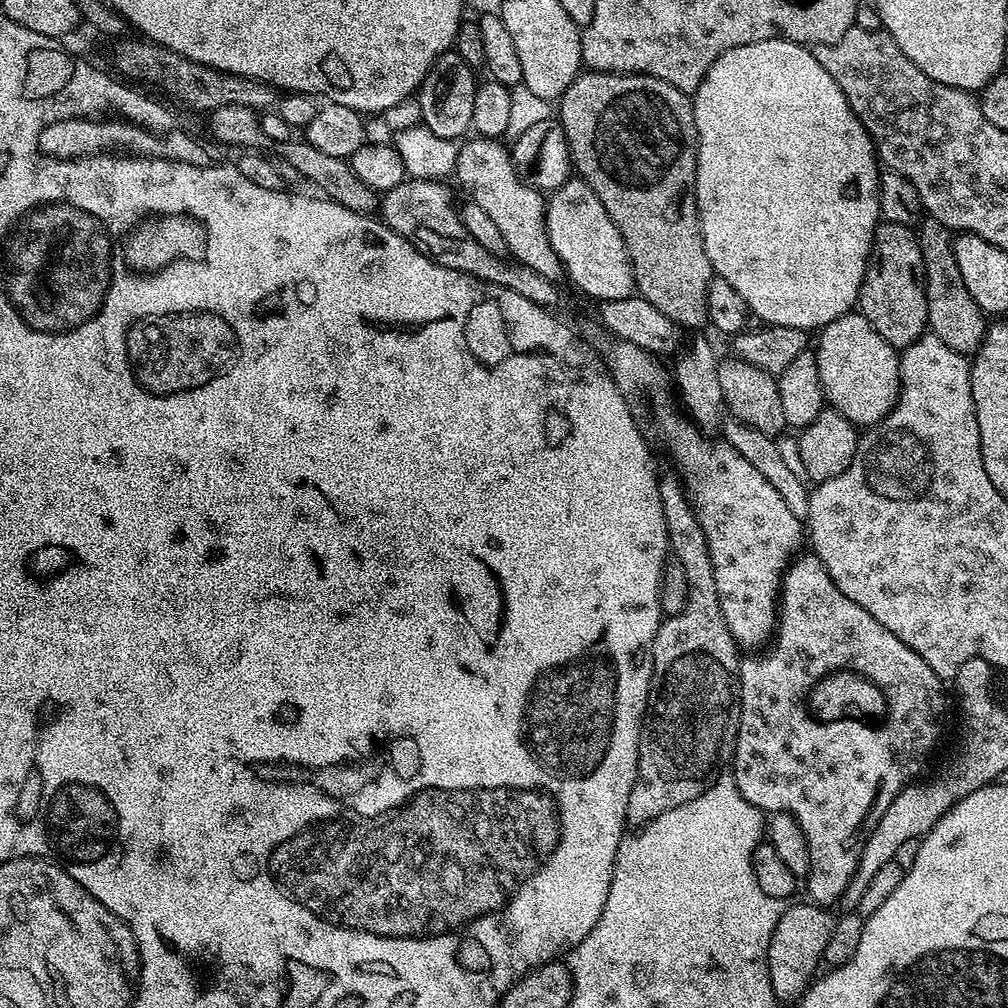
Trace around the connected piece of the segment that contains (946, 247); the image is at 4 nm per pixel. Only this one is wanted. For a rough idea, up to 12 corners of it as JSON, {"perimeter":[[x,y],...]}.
{"perimeter":[[942,222],[918,225],[928,328],[974,354],[986,313],[970,298]]}

